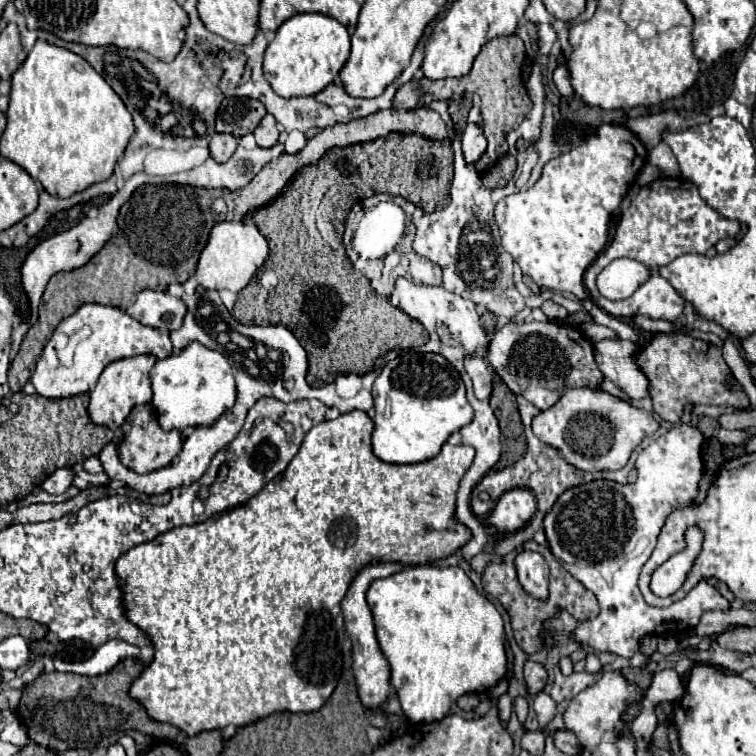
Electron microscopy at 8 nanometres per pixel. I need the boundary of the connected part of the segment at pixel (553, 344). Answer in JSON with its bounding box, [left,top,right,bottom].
[486,322,604,410]

